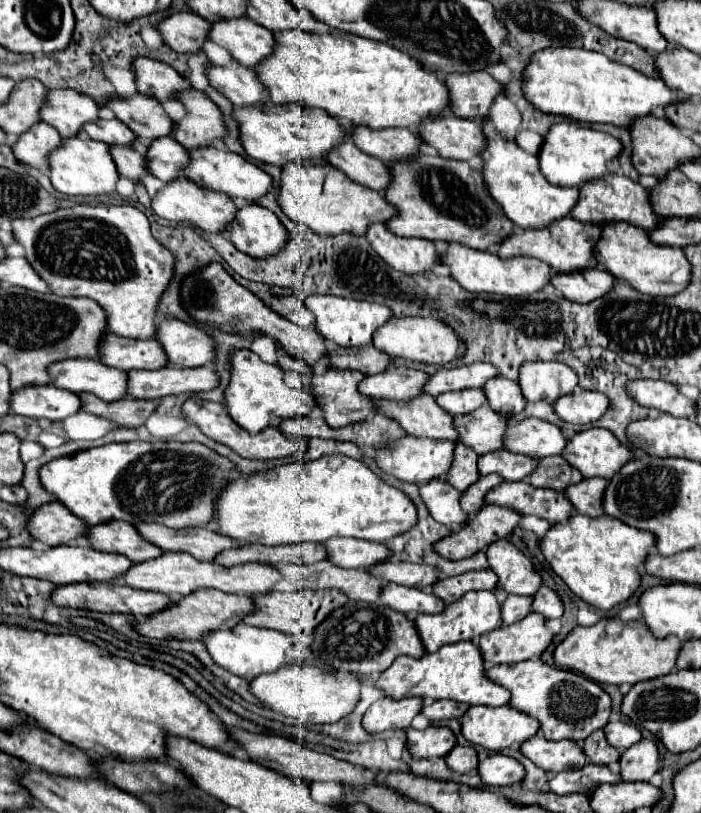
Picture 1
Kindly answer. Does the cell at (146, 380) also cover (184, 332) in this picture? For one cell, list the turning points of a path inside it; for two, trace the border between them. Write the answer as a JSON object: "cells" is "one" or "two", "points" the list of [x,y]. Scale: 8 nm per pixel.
{"cells":"two","points":[[168,364],[172,367],[179,368],[201,367],[210,365]]}

